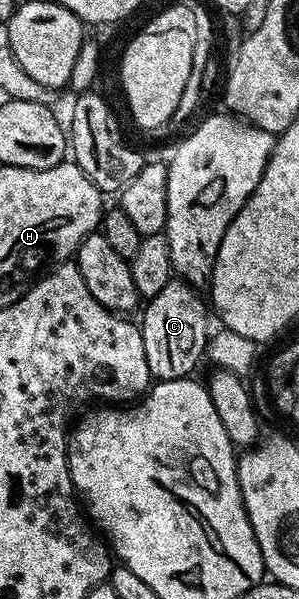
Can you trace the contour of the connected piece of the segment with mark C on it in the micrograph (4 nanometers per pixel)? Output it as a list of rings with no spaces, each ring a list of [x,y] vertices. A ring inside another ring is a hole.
[[[173,280],[158,292],[158,296],[147,299],[144,310],[144,319],[139,319],[138,325],[142,332],[142,344],[146,348],[146,364],[150,368],[153,379],[165,382],[166,380],[178,380],[195,375],[196,365],[200,357],[204,358],[208,349],[210,329],[208,330],[208,310],[204,302],[199,298],[197,291],[183,280]]]

